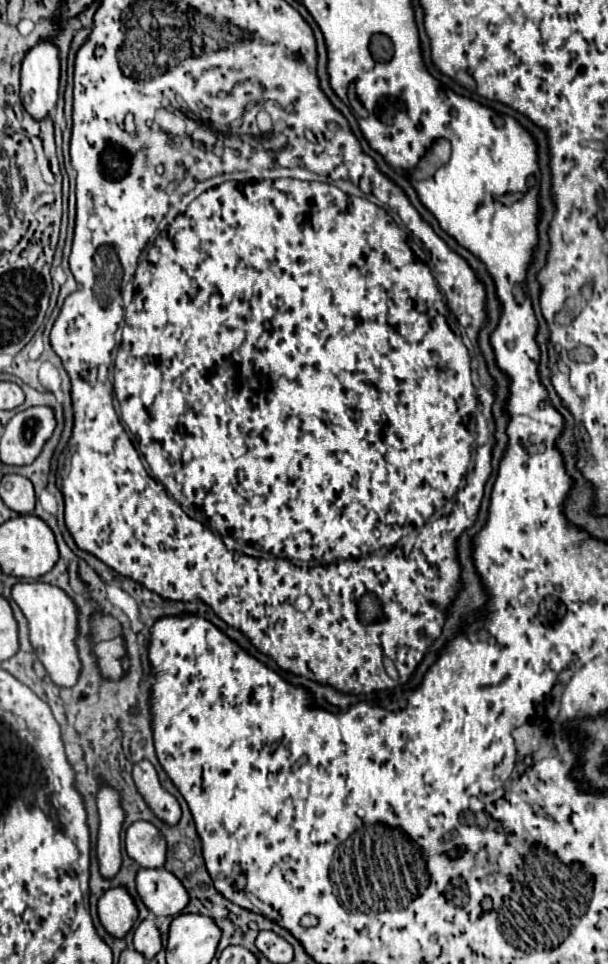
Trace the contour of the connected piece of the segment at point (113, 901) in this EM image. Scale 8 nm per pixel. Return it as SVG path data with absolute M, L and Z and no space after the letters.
M125 886L109 888L99 898L97 912L99 912L99 920L105 926L105 930L115 938L123 938L139 916L135 900L131 898Z

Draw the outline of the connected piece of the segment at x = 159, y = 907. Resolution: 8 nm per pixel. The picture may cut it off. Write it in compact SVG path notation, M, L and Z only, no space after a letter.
M141 868L137 872L137 892L155 916L177 916L189 904L181 880L165 868Z

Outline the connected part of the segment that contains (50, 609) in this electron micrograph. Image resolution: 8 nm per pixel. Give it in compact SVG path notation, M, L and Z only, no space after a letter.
M19 582L13 586L13 600L23 610L25 618L29 620L29 636L31 644L43 662L45 670L49 672L51 680L57 686L73 686L81 672L81 660L77 652L77 634L79 634L79 608L73 598L57 586L45 582Z

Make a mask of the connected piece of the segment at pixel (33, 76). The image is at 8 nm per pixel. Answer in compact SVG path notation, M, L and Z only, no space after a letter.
M51 40L33 46L21 68L21 100L25 110L35 118L45 118L59 94L59 48Z

